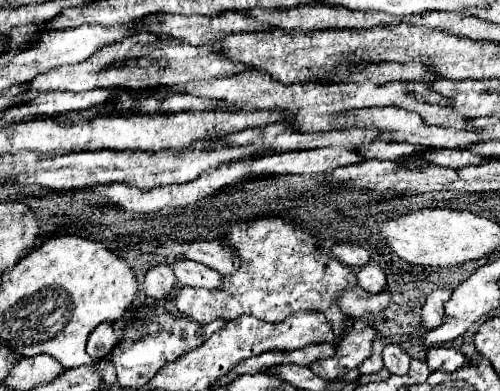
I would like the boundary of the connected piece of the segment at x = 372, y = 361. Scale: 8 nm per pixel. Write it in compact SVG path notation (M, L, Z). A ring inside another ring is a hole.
M396 336L396 338L376 338L376 342L372 344L372 356L362 366L358 366L358 370L362 374L376 374L382 368L382 348L386 344L400 344L400 342L402 342L400 336Z

